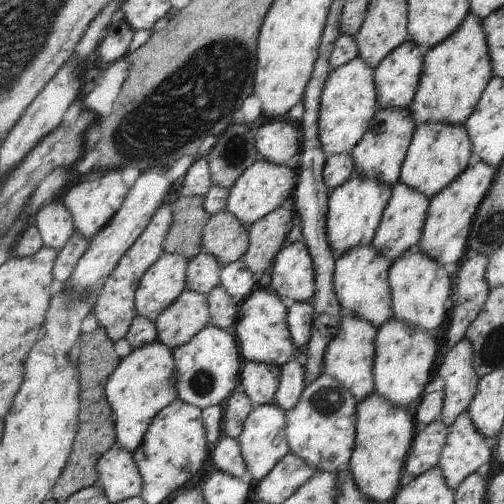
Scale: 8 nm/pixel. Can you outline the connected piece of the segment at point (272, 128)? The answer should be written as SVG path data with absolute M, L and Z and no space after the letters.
M271 119L262 122L255 128L258 151L264 158L275 164L291 164L291 160L299 154L299 128L297 123L285 122L285 119Z

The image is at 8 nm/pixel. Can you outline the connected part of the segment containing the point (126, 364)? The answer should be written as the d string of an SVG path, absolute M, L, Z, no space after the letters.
M161 341L135 349L121 360L106 384L106 395L116 414L119 444L132 453L143 446L154 418L178 398L178 374L173 349Z

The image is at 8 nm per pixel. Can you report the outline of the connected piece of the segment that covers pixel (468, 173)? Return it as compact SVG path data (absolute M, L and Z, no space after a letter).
M474 159L466 171L449 187L435 195L430 200L426 227L417 247L445 266L459 262L465 256L465 248L470 240L471 229L474 227L474 218L478 214L481 203L486 199L497 172L498 169L487 162Z

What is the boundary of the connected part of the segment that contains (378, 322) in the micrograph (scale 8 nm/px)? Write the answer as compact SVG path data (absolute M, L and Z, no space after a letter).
M371 245L355 247L337 257L335 288L343 312L351 312L371 321L377 328L394 318L390 268L392 262Z

